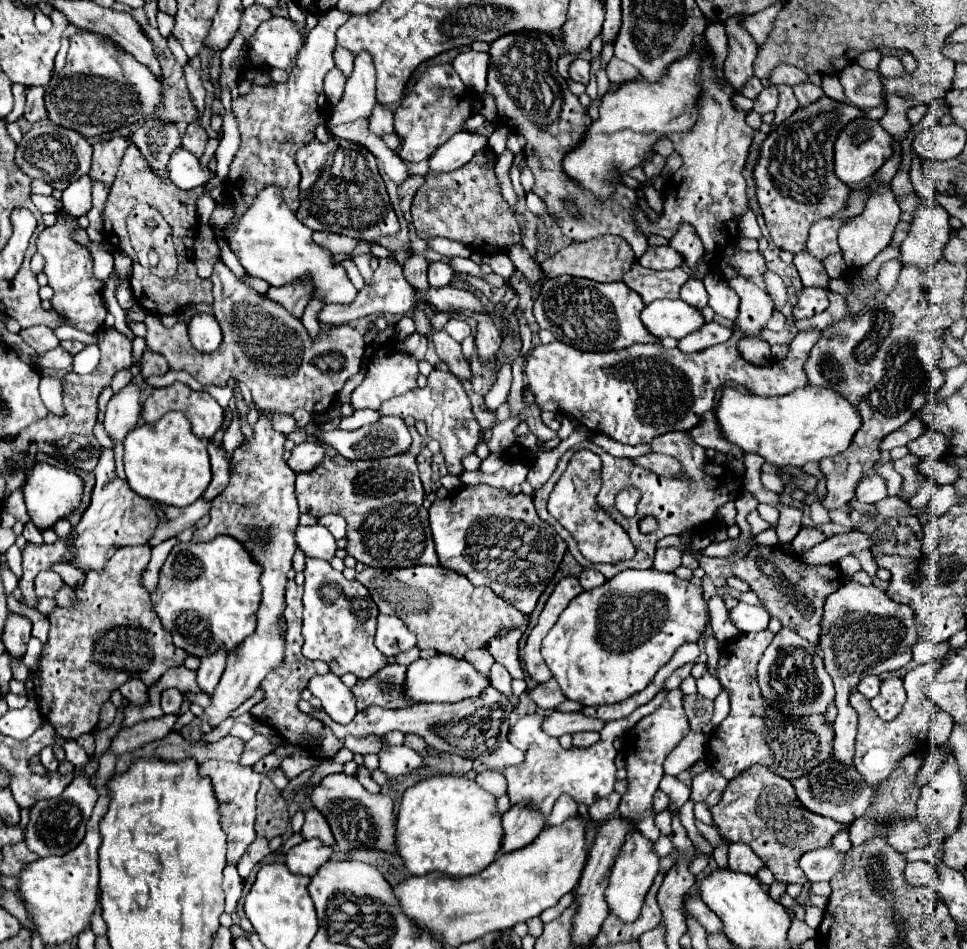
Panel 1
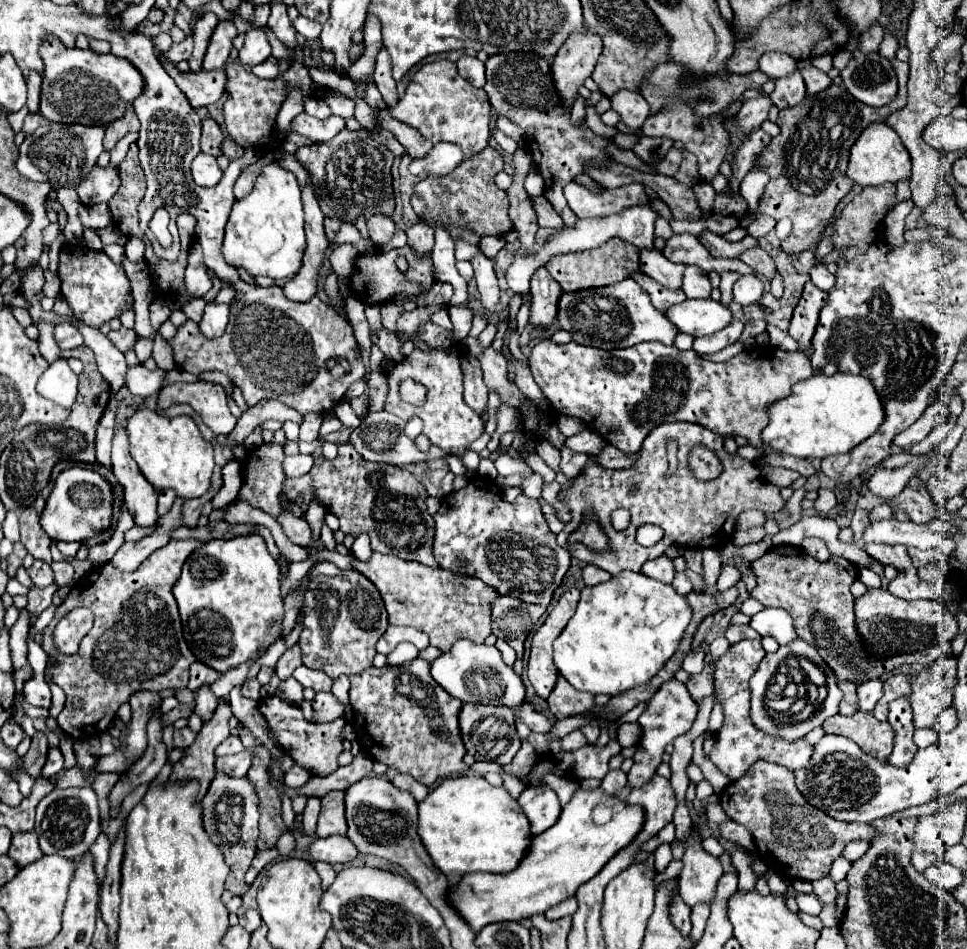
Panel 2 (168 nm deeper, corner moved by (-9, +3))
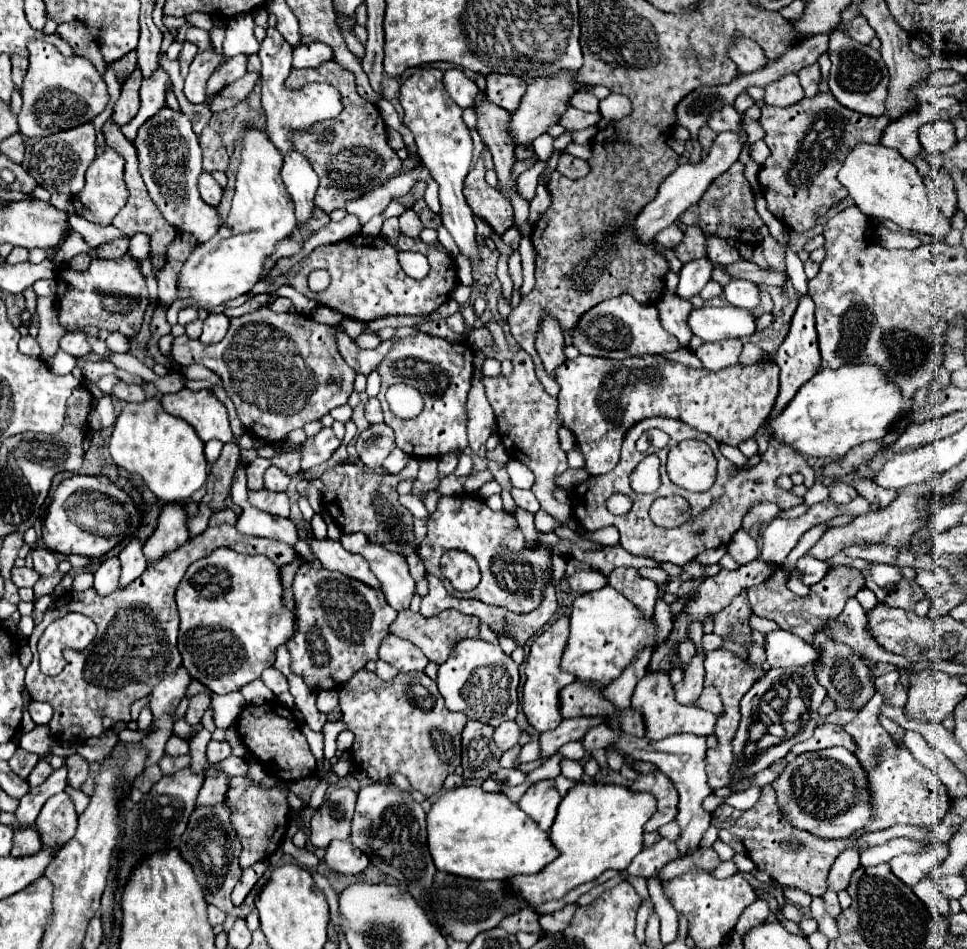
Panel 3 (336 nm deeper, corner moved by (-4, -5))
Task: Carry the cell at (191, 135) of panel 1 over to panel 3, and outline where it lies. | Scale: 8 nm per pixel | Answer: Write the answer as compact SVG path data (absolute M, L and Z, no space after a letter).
M204 127L200 135L200 147L204 155L204 171L226 171L228 169L228 153L222 145L220 135L212 127Z

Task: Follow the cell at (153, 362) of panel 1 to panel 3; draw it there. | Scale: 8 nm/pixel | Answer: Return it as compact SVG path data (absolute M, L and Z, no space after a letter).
M116 239L112 243L104 243L98 247L98 257L100 259L110 259L110 257L124 257L128 251L128 241L130 239Z

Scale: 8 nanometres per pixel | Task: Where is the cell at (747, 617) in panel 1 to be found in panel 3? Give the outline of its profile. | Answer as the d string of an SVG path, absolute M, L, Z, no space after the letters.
M776 629L766 633L764 637L768 663L772 667L804 667L812 665L820 657L812 645L808 645L790 631Z

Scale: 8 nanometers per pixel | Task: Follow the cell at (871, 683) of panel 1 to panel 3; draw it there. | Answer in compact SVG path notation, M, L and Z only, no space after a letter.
M836 709L830 717L826 717L824 721L828 721L828 723L836 723L836 725L846 725L846 723L850 723L854 717L858 715L858 709Z

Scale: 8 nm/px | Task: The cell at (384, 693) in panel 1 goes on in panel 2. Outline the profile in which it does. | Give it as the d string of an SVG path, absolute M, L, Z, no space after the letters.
M417 657L409 663L403 663L399 667L371 667L367 673L355 673L349 677L351 681L351 707L355 711L355 733L357 741L361 743L363 751L375 759L385 763L389 769L395 769L399 773L409 773L419 783L431 787L441 779L465 775L469 767L465 765L465 745L461 741L459 733L459 721L457 713L461 711L463 701L451 697L437 681L431 677L431 665Z

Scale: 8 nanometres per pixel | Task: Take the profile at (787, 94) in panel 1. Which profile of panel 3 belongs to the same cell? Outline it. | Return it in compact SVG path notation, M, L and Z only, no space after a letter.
M790 75L790 77L782 77L782 81L776 81L774 85L766 87L766 105L774 105L774 107L790 107L794 103L798 103L800 99L804 99L804 91L798 83L798 75Z

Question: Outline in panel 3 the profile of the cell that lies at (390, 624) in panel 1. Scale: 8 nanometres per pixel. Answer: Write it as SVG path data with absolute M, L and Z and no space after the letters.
M388 635L378 649L378 657L390 665L394 665L398 671L424 671L428 665L428 657L410 641L400 639L396 635Z

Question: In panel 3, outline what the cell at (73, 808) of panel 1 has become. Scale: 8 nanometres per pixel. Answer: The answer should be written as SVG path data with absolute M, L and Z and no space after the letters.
M58 793L50 797L38 819L34 829L40 833L40 841L44 849L54 849L58 845L68 843L76 835L78 827L78 813L68 793Z

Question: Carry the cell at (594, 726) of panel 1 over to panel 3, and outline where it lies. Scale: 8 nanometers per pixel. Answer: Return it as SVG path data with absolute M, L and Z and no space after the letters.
M504 721L502 725L496 727L494 731L494 741L498 743L498 747L502 751L508 751L510 747L514 747L520 739L522 731L520 731L520 725L516 721Z

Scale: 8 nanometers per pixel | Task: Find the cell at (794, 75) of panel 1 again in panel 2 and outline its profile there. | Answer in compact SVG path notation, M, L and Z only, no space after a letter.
M763 53L763 57L759 57L759 71L767 73L771 79L779 79L779 77L787 77L793 71L797 71L797 61L787 57L785 53Z

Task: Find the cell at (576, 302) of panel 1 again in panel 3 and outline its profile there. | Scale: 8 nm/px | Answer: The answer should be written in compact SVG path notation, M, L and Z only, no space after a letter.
M624 293L612 299L606 299L598 305L594 305L590 311L586 311L576 327L572 329L572 345L582 353L582 355L592 355L592 357L608 357L608 359L626 359L632 355L640 353L670 353L680 347L678 339L666 329L662 329L658 321L658 311L654 305L638 303L632 295Z

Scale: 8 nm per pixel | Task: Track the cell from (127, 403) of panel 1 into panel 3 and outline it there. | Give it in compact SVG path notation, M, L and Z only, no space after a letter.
M138 537L130 539L130 543L120 551L118 559L122 561L120 587L126 587L130 581L134 581L134 577L138 577L138 573L146 569L146 555L142 551L142 541Z

